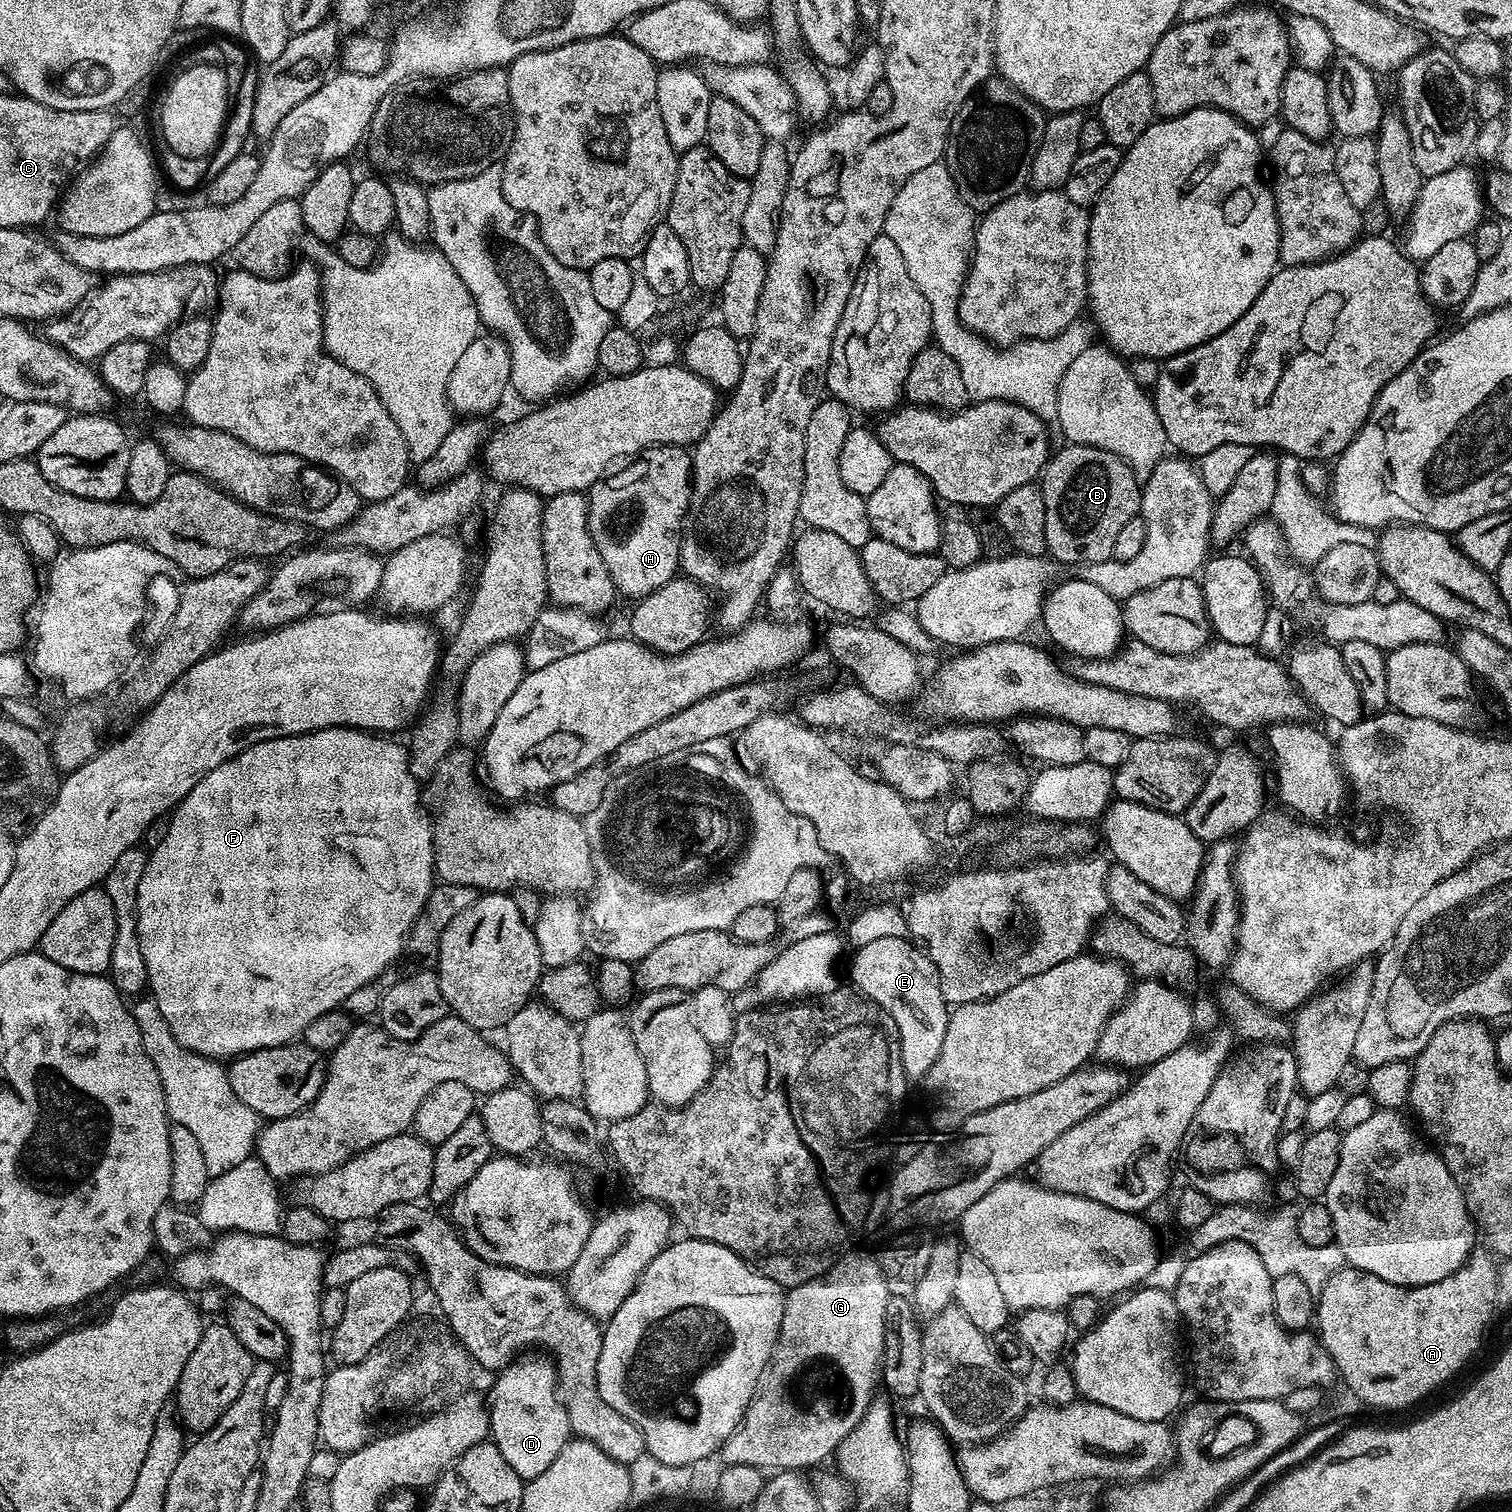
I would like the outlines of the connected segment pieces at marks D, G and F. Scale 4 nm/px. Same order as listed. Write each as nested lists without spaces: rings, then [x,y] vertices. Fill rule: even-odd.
[[[516,1358],[503,1369],[492,1384],[492,1393],[487,1393],[486,1407],[488,1410],[488,1426],[490,1440],[498,1446],[502,1458],[510,1465],[510,1470],[527,1482],[538,1478],[538,1474],[548,1469],[550,1462],[558,1458],[562,1446],[566,1446],[572,1436],[572,1427],[566,1418],[566,1407],[560,1401],[556,1383],[556,1365],[551,1359],[522,1360]]]
[[[850,1252],[841,1255],[824,1275],[802,1282],[797,1288],[787,1289],[780,1333],[772,1348],[772,1357],[768,1360],[764,1375],[760,1377],[760,1387],[748,1404],[742,1422],[736,1427],[734,1434],[726,1438],[722,1449],[725,1465],[754,1466],[761,1470],[812,1468],[835,1453],[872,1405],[877,1395],[876,1384],[878,1388],[882,1376],[886,1302],[890,1293],[879,1259],[868,1252]],[[815,1364],[820,1364],[822,1371],[832,1372],[834,1379],[844,1383],[844,1388],[848,1391],[844,1396],[844,1408],[816,1408],[814,1393],[792,1392],[796,1383],[803,1378],[804,1372],[810,1371]]]
[[[323,728],[301,736],[275,736],[273,740],[258,742],[254,746],[242,750],[234,758],[222,762],[222,766],[218,766],[218,770],[210,770],[210,774],[206,774],[206,778],[202,778],[198,782],[198,786],[194,786],[194,790],[190,790],[190,794],[186,794],[186,798],[182,798],[180,803],[172,809],[166,838],[162,838],[162,846],[151,849],[146,862],[146,874],[142,874],[142,882],[138,882],[136,933],[142,946],[142,958],[146,962],[147,991],[150,993],[151,999],[156,1001],[158,1010],[162,1010],[162,1018],[166,1018],[174,1038],[178,1038],[178,1042],[182,1042],[182,1046],[203,1056],[208,1056],[212,1060],[228,1062],[237,1056],[244,1056],[247,1052],[257,1052],[263,1048],[277,1048],[283,1044],[291,1044],[297,1038],[303,1037],[306,1026],[310,1026],[310,1022],[314,1022],[314,1018],[327,1012],[337,1011],[338,1006],[343,1005],[345,996],[354,994],[354,990],[366,986],[371,980],[377,980],[386,969],[397,963],[396,959],[399,958],[400,952],[402,956],[406,948],[408,933],[411,932],[416,919],[422,914],[428,901],[428,895],[432,893],[434,887],[436,850],[434,847],[434,824],[429,813],[427,816],[423,806],[420,805],[422,784],[411,773],[409,749],[403,743],[402,745],[395,744],[392,740],[395,739],[358,728]]]

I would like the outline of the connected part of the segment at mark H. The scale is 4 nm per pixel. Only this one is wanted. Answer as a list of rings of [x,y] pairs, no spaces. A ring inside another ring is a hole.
[[[658,444],[656,447],[648,448],[645,452],[640,453],[624,466],[625,468],[621,472],[613,471],[611,474],[605,475],[597,484],[588,489],[586,493],[588,497],[588,529],[594,538],[594,546],[598,546],[598,554],[602,554],[602,562],[606,562],[606,570],[610,570],[610,578],[616,584],[617,593],[624,595],[625,592],[628,596],[643,598],[649,596],[654,590],[666,586],[666,582],[677,579],[678,573],[681,571],[680,541],[686,528],[688,505],[692,502],[692,457],[683,447],[675,444]]]

